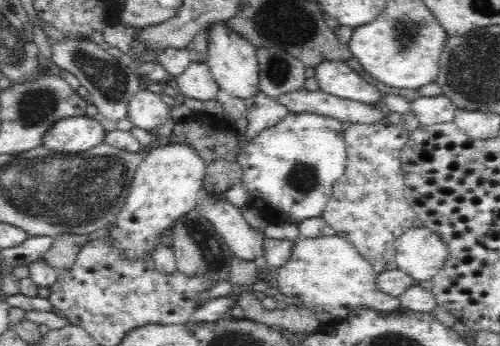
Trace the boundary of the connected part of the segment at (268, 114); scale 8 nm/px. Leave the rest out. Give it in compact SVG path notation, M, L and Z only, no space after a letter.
M259 91L255 98L255 104L245 114L248 125L243 137L250 141L260 132L281 122L287 113L287 107L278 104L273 98Z

